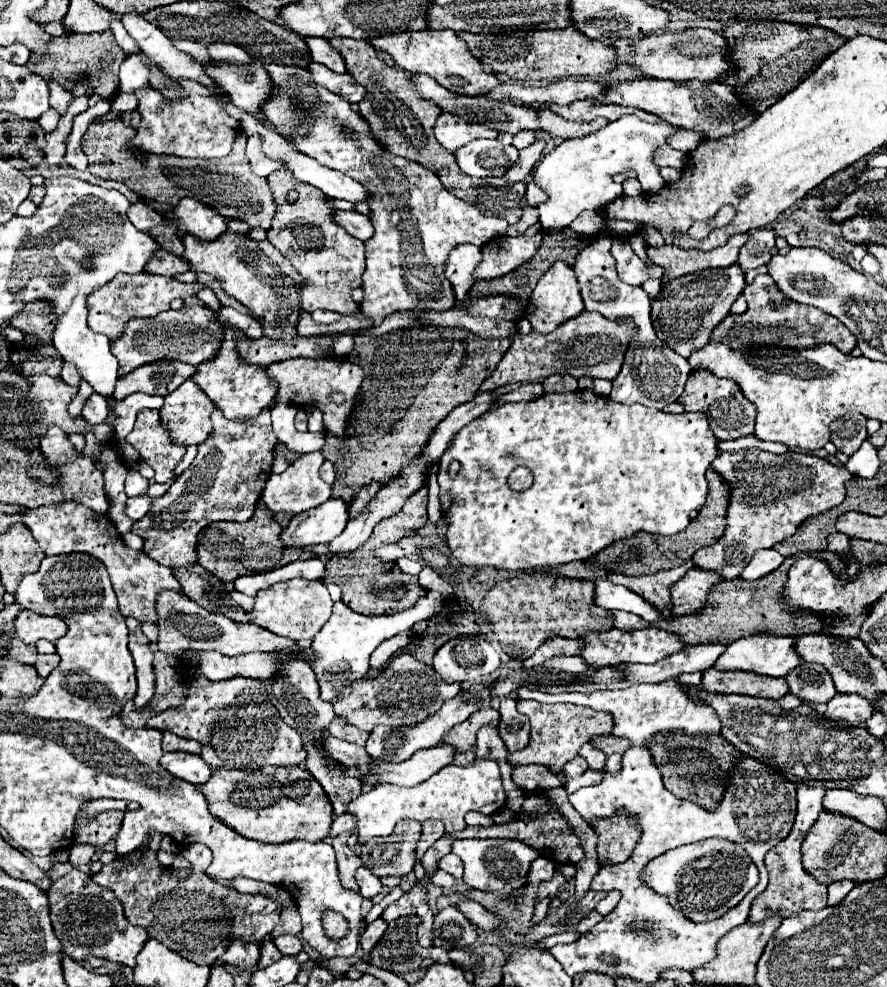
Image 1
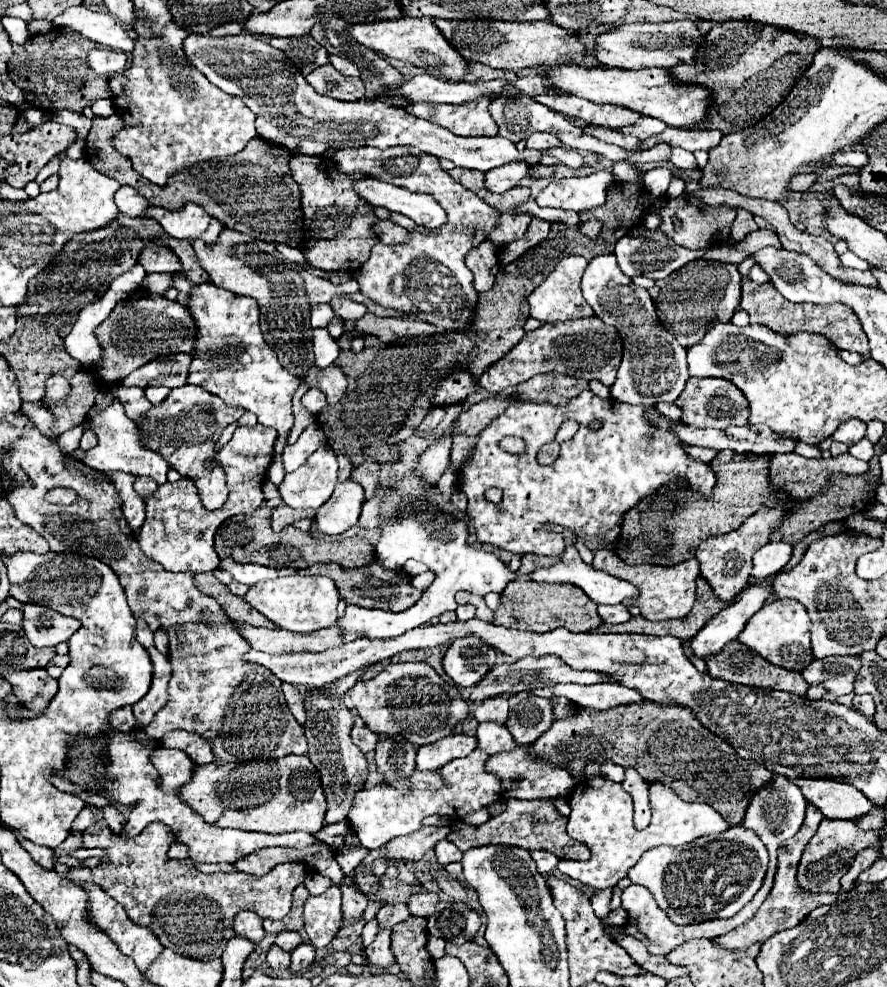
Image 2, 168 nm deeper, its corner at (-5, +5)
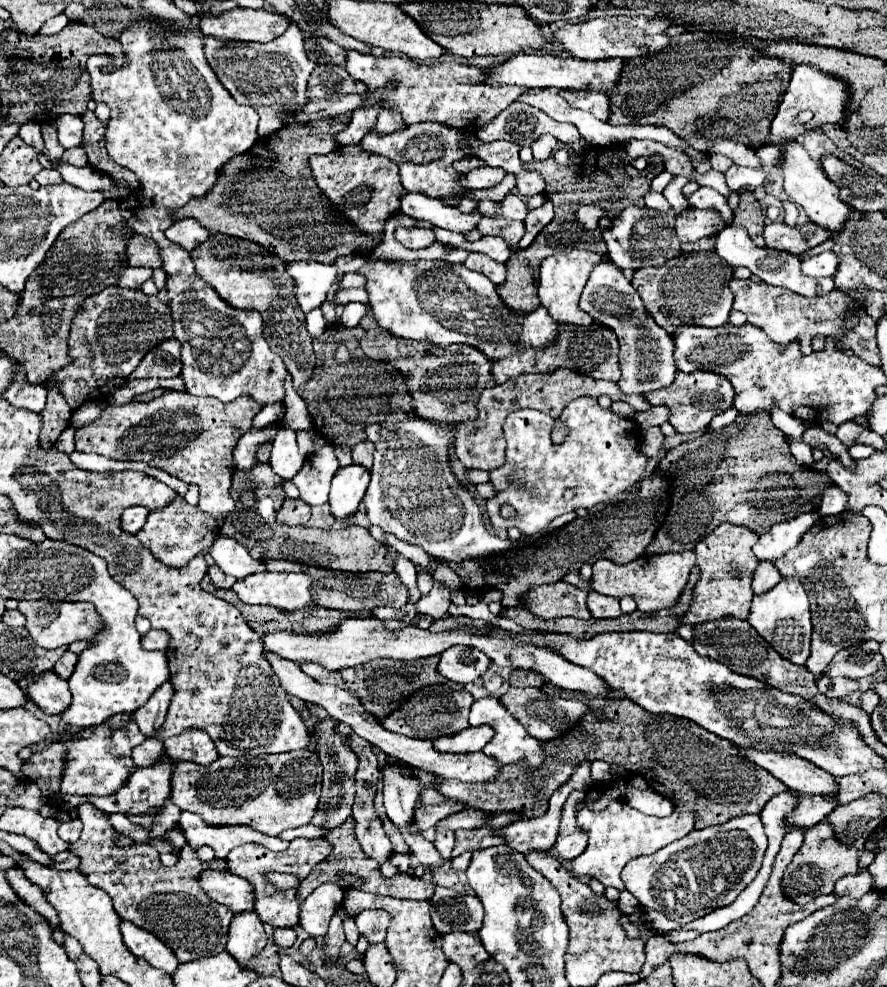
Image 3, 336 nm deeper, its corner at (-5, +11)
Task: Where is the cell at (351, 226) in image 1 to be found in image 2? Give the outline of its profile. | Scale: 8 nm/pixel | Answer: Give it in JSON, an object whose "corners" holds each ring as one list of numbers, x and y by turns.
{"corners":[[380,220,374,226,374,232,378,234,380,242,386,242,388,246,396,246,396,244,406,244,408,242,408,232,404,228,400,228,398,224,394,224,392,220]]}

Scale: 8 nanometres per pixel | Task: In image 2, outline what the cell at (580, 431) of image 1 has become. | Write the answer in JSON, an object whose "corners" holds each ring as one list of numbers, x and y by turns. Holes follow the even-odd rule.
{"corners":[[584,390,566,408,556,408,556,406,550,406,550,404,534,404,534,402,514,402,514,404,510,404,508,410,502,416,498,416,480,434,478,444,474,448,474,456,470,458,470,466,464,466,460,470,458,486,468,496,468,510,466,512,468,512,470,520,476,528,478,542,492,544,492,546,510,550,512,554,520,554,520,556,524,556,528,552,546,554,546,556,560,556,564,552,564,538,562,538,562,534,546,530,544,528,546,524,566,526,566,528,576,532,576,538,578,536,590,538,594,534,608,532,642,498,646,498,648,494,654,494,662,484,666,484,668,480,674,480,674,478,684,478,684,480,688,480,692,492,710,496,710,490,714,488,712,468,704,462,688,458,686,450,680,446,682,442,672,432,656,428,646,418,648,410,650,410,648,406,630,406,630,404,622,404,622,402,616,402,616,400,602,400,600,396,596,396,590,390],[568,418,576,420,580,424,578,432,568,442,562,442,560,456,554,464,540,466,536,462,538,448,552,442,556,438,556,432,558,432,560,424],[594,420,604,422,604,426,596,432,592,432,588,428,590,422,594,422],[504,436,522,438,526,442,524,454,518,456,518,454,504,452,498,446,500,438,504,438],[492,486,500,488,502,494,504,494,500,508,496,508,496,504,492,504,484,498,484,492]]}

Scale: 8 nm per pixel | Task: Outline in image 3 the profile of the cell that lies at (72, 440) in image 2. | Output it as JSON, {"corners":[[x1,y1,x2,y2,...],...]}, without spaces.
{"corners":[[68,426,68,428,60,434,60,438,58,438,58,442,56,442,54,446,56,446,58,450,66,452,66,454,72,454,72,452,74,452,74,428]]}

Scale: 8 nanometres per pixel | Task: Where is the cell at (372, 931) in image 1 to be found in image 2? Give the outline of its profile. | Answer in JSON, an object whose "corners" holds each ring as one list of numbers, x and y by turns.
{"corners":[[390,930,378,932,376,940,366,948,366,960,382,970,388,970,392,964,396,964,396,958,390,950]]}

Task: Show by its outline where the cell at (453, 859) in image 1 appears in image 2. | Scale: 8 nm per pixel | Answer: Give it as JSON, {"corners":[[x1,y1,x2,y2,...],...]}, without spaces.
{"corners":[[440,840,436,844,436,858,442,866,450,864,450,862,460,862,462,860,462,852,450,842,450,840]]}

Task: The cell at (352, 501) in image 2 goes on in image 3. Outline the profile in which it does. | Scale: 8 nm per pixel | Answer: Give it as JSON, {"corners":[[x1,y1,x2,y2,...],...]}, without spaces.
{"corners":[[350,464,346,468,338,468,338,472,332,478,332,490,330,490,330,510,336,520,350,520,358,504,362,502,366,488,368,488,370,472,362,466]]}

